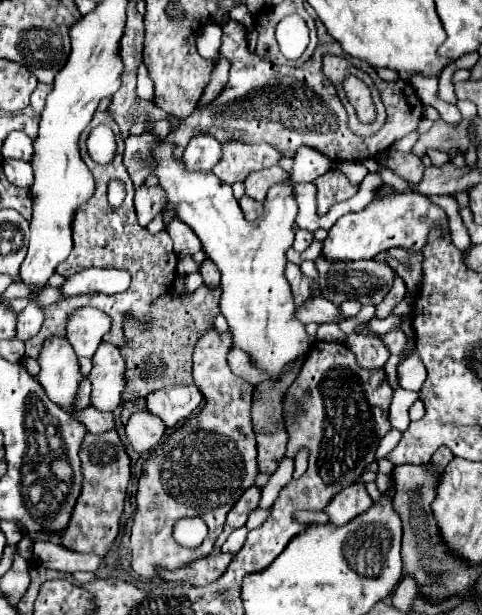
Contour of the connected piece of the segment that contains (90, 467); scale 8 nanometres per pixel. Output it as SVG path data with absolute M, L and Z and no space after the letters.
M114 429L106 433L86 433L78 457L82 461L82 491L72 509L68 527L60 533L62 545L80 553L96 553L104 557L114 543L124 509L124 497L130 481L130 457Z

